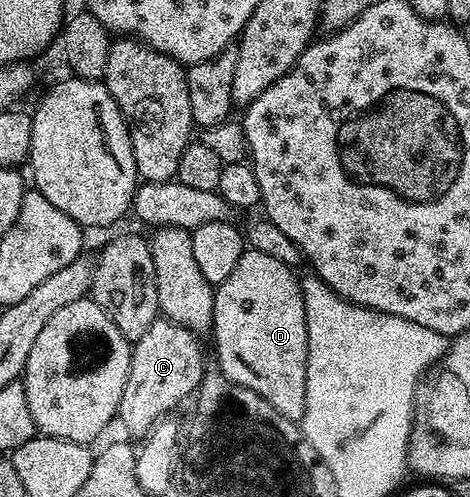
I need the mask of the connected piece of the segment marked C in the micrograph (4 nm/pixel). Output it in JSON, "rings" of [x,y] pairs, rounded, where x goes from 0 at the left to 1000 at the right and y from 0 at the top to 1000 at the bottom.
{"rings":[[[332,642],[279,696],[274,763],[266,763],[266,787],[257,795],[251,853],[262,853],[287,879],[323,869],[340,847],[421,785],[430,771],[432,694],[426,672],[402,666],[353,642]]]}

